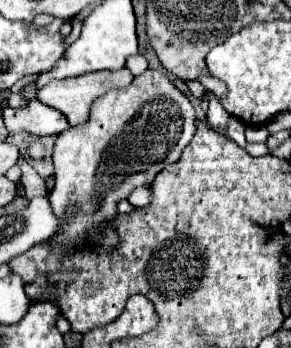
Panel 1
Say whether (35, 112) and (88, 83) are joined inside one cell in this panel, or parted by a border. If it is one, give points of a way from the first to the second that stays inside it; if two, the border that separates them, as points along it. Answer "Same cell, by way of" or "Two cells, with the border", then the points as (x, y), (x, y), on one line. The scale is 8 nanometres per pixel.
Two cells, with the border (36, 90), (37, 98), (44, 105), (50, 106), (51, 108), (55, 108), (55, 110), (62, 112), (67, 117), (70, 126)

